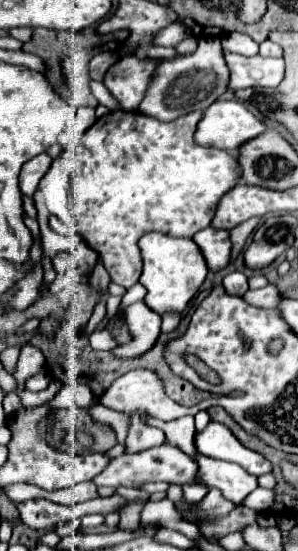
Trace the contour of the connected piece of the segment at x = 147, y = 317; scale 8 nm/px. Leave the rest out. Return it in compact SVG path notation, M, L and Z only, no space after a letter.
M132 303L130 307L126 307L124 313L130 333L134 333L134 337L130 339L130 343L114 349L112 353L120 359L130 359L152 349L160 335L160 315L144 303Z

